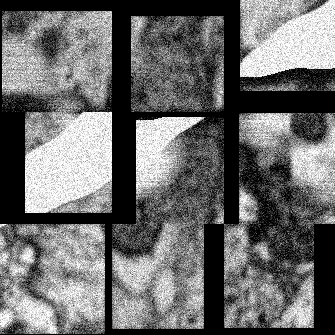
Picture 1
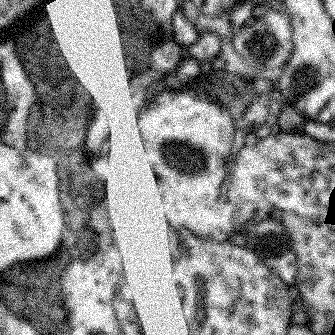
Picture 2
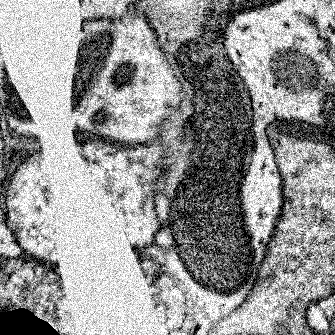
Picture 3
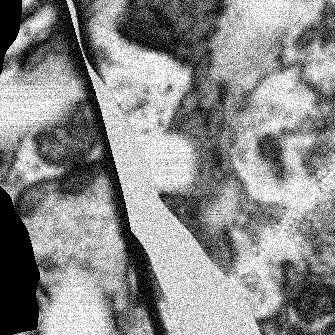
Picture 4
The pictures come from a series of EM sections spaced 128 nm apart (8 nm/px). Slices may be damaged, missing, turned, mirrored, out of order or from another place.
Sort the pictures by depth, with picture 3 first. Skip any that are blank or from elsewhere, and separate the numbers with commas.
3, 4, 1, 2

